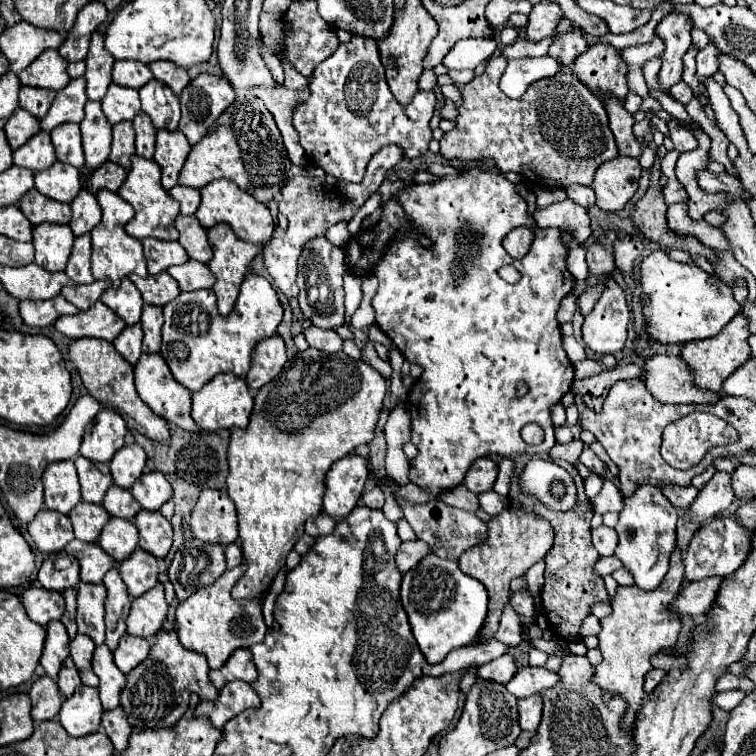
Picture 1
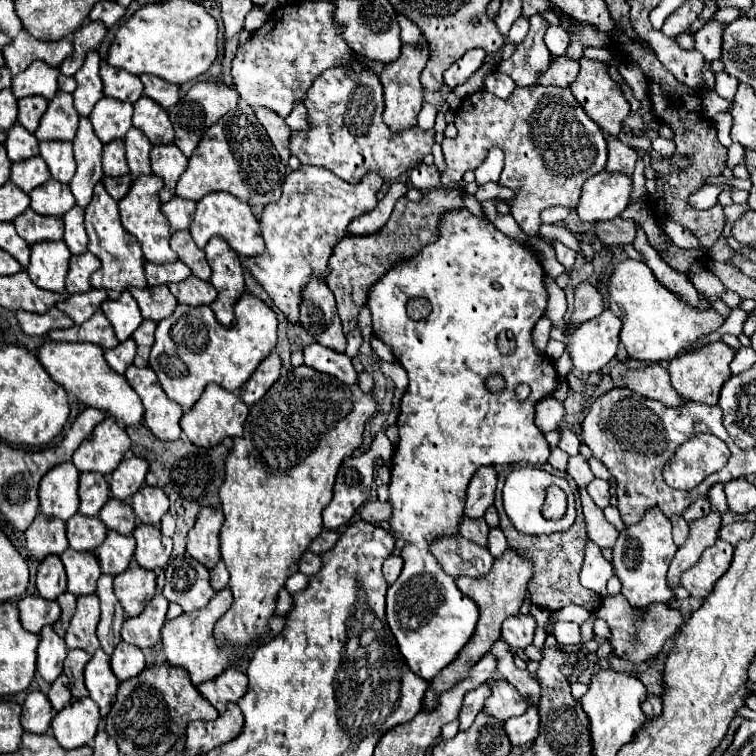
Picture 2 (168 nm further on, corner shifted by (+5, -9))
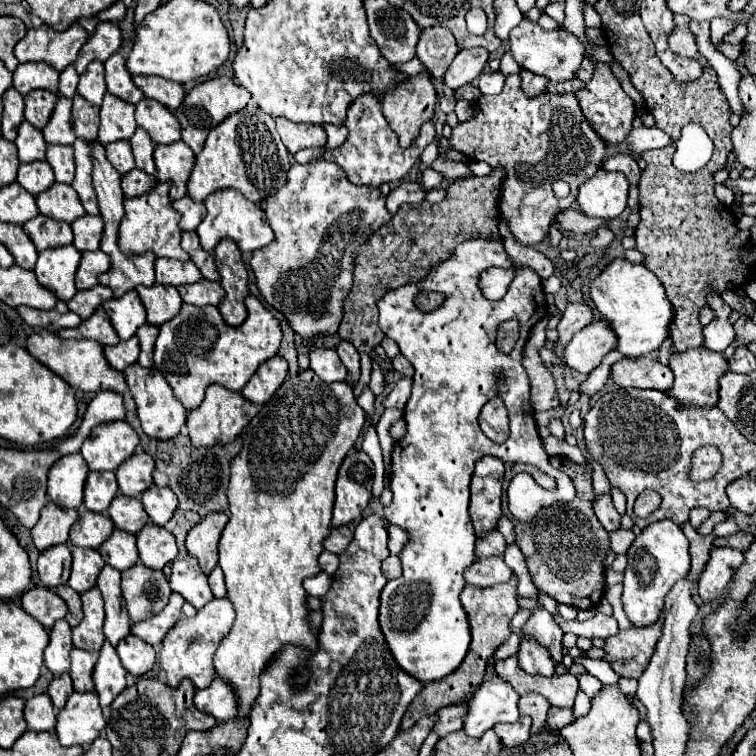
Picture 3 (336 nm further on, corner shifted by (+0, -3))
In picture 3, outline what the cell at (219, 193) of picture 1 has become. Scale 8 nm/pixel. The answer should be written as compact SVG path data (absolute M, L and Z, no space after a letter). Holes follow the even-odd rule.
M220 189L220 191L214 191L204 203L206 203L208 215L198 225L196 233L200 237L202 247L208 253L212 253L214 247L220 243L220 239L226 239L226 237L230 237L232 241L236 241L242 251L256 251L260 247L266 247L272 241L274 235L272 235L272 229L270 229L270 225L266 221L264 211L256 203L248 201L240 191Z

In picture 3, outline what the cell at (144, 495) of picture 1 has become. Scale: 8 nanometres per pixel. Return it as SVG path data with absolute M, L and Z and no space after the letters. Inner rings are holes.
M152 485L150 489L146 489L146 493L142 493L142 505L150 519L162 527L166 521L172 519L178 507L178 499L168 487Z

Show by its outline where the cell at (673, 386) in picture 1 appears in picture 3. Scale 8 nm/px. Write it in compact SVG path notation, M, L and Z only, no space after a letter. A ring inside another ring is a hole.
M640 357L640 359L622 359L610 369L612 381L618 387L636 387L636 389L670 389L674 375L668 365L662 365L656 359Z

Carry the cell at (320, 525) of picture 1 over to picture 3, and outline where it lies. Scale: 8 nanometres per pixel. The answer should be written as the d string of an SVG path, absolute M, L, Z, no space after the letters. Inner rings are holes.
M346 525L344 527L336 527L336 529L332 529L330 537L324 541L324 549L330 551L330 553L340 555L348 547L348 543L352 541L352 537L354 537L354 533Z

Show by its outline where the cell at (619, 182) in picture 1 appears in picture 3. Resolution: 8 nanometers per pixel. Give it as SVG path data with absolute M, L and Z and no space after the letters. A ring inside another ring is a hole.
M598 169L594 177L580 185L578 205L582 213L598 219L614 219L626 209L628 181L622 173Z

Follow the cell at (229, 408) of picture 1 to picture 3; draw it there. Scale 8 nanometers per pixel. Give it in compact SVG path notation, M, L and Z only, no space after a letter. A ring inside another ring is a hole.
M210 385L210 389L206 389L206 397L200 403L200 407L196 407L194 411L188 413L186 425L190 431L190 441L194 447L210 447L210 445L226 445L232 443L242 429L252 421L252 417L258 413L258 407L250 401L246 401L240 393L228 391L222 385Z

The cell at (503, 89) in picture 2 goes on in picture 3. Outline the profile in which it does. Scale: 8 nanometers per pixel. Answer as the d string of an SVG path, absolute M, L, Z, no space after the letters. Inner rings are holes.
M500 71L496 73L482 73L478 77L478 89L484 93L484 95L498 95L502 91L502 85L504 85L504 75Z

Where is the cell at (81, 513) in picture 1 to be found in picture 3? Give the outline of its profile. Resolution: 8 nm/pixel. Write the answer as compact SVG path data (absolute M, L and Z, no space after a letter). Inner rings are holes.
M80 511L78 521L70 529L70 545L84 549L98 549L114 531L114 523L106 515Z

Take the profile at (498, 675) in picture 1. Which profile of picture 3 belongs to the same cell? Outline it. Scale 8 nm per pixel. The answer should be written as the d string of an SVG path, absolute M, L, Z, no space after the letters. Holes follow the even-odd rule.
M466 703L462 705L450 705L446 709L440 709L436 715L438 715L438 721L434 725L434 733L438 737L444 737L448 733L454 733L454 731L460 731L462 729L462 717L466 713Z

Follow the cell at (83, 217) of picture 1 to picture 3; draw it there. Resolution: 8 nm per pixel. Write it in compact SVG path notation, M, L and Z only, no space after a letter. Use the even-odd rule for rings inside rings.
M84 215L72 225L74 231L74 247L78 251L96 251L100 249L100 239L104 231L104 223L100 217L94 215Z

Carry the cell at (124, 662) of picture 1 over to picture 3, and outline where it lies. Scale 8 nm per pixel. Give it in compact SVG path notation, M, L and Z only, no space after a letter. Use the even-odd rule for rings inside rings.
M136 635L124 637L118 643L116 651L118 651L118 657L120 657L122 665L126 667L126 671L134 677L140 677L140 675L148 673L156 663L156 653L154 653L152 645L144 643Z

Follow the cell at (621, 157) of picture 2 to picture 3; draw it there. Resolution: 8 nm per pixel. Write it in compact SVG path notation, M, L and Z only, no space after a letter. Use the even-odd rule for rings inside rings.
M614 155L604 161L604 169L608 171L622 171L630 185L638 185L640 181L640 167L632 155Z

